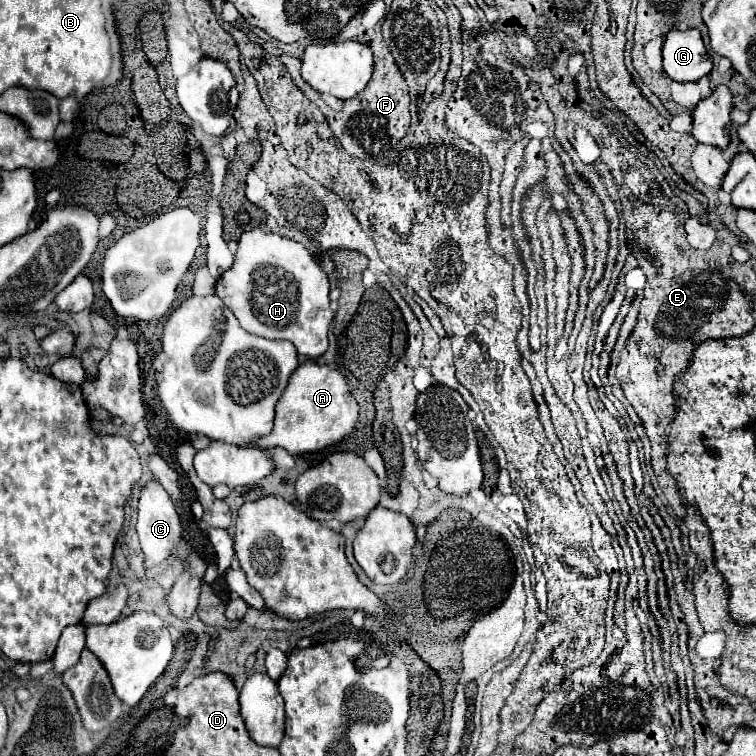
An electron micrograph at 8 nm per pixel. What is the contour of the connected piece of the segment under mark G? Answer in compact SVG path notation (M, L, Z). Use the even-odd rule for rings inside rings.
M669 30L663 44L663 70L671 80L695 82L713 66L699 30Z

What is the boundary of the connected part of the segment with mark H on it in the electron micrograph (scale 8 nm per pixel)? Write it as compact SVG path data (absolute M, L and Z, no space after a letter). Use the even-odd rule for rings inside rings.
M259 228L243 232L239 238L239 250L235 254L235 262L229 270L225 270L219 276L215 294L235 314L235 318L247 332L271 340L279 338L289 340L293 342L299 354L305 354L311 360L325 354L327 332L333 320L333 312L329 308L329 280L303 244L283 238L279 234L263 234Z

